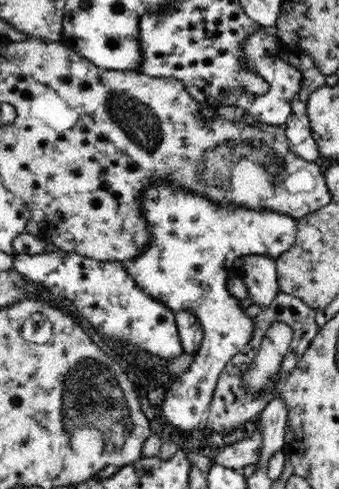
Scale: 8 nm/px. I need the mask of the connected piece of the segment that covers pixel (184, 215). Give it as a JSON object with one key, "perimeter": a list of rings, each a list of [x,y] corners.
{"perimeter":[[[156,179],[153,182],[153,185],[152,183],[148,183],[145,186],[139,203],[141,204],[141,214],[143,214],[146,223],[148,223],[148,229],[152,230],[150,244],[149,247],[142,252],[140,256],[137,256],[136,259],[128,259],[121,263],[125,266],[125,269],[129,272],[129,275],[133,277],[137,285],[146,294],[152,296],[154,300],[165,304],[174,313],[180,312],[180,310],[191,312],[194,316],[197,316],[197,319],[203,328],[203,344],[194,354],[194,362],[192,362],[192,366],[190,366],[188,370],[180,373],[180,376],[170,384],[170,392],[168,392],[166,398],[162,400],[162,408],[160,408],[163,418],[166,419],[168,423],[174,425],[175,428],[178,428],[181,431],[192,433],[200,427],[200,424],[204,423],[206,410],[209,408],[219,374],[224,370],[224,366],[230,362],[232,356],[236,356],[238,352],[240,352],[240,348],[246,346],[246,344],[252,340],[252,334],[254,334],[254,321],[252,321],[252,317],[246,315],[246,312],[244,311],[245,309],[239,306],[239,299],[230,294],[228,285],[226,285],[226,282],[228,282],[228,279],[233,274],[232,269],[234,260],[241,256],[248,255],[264,255],[277,259],[280,254],[286,252],[294,244],[294,241],[296,240],[297,220],[286,214],[282,214],[281,212],[270,211],[268,209],[246,209],[238,205],[230,205],[230,203],[218,203],[218,201],[212,201],[210,197],[206,197],[206,195],[202,195],[202,193],[186,191],[186,189],[182,187],[176,187],[176,185],[166,183],[166,181],[162,181],[162,179],[159,181]]]}

